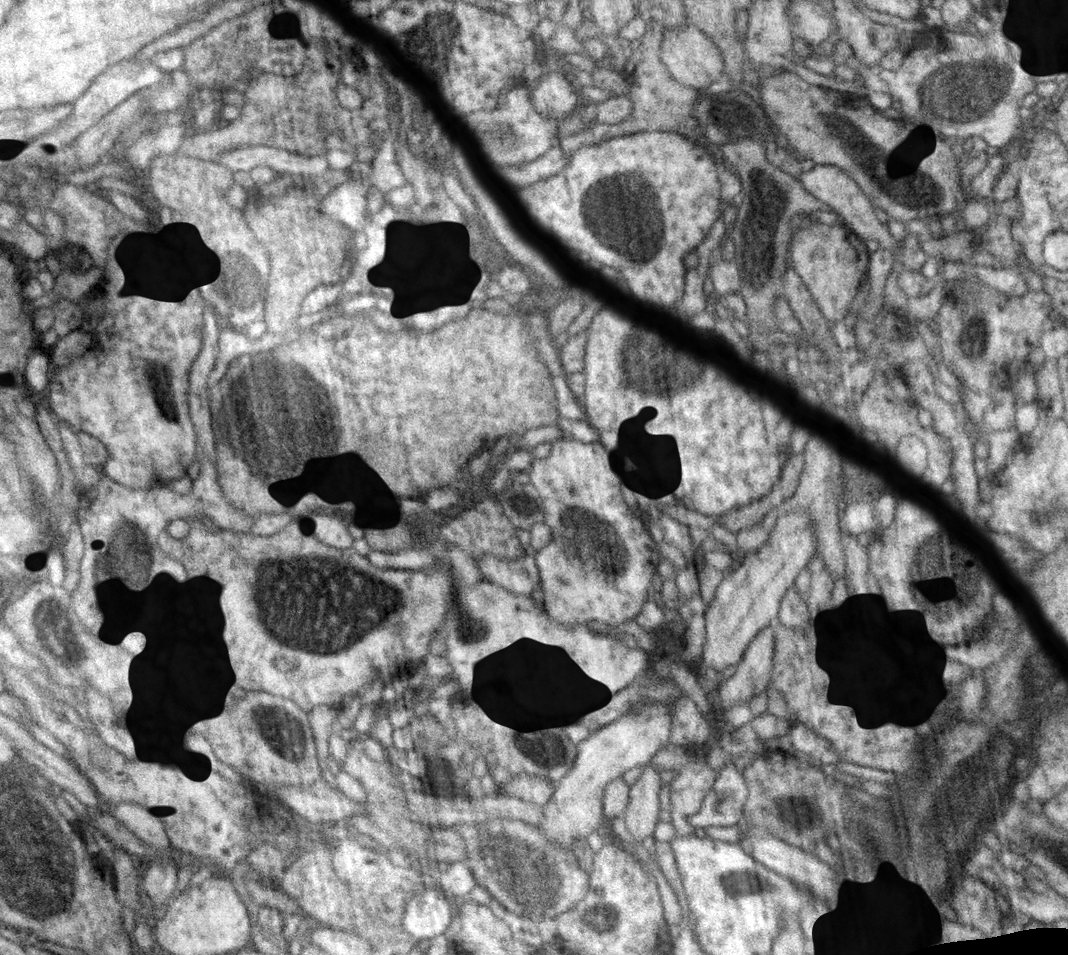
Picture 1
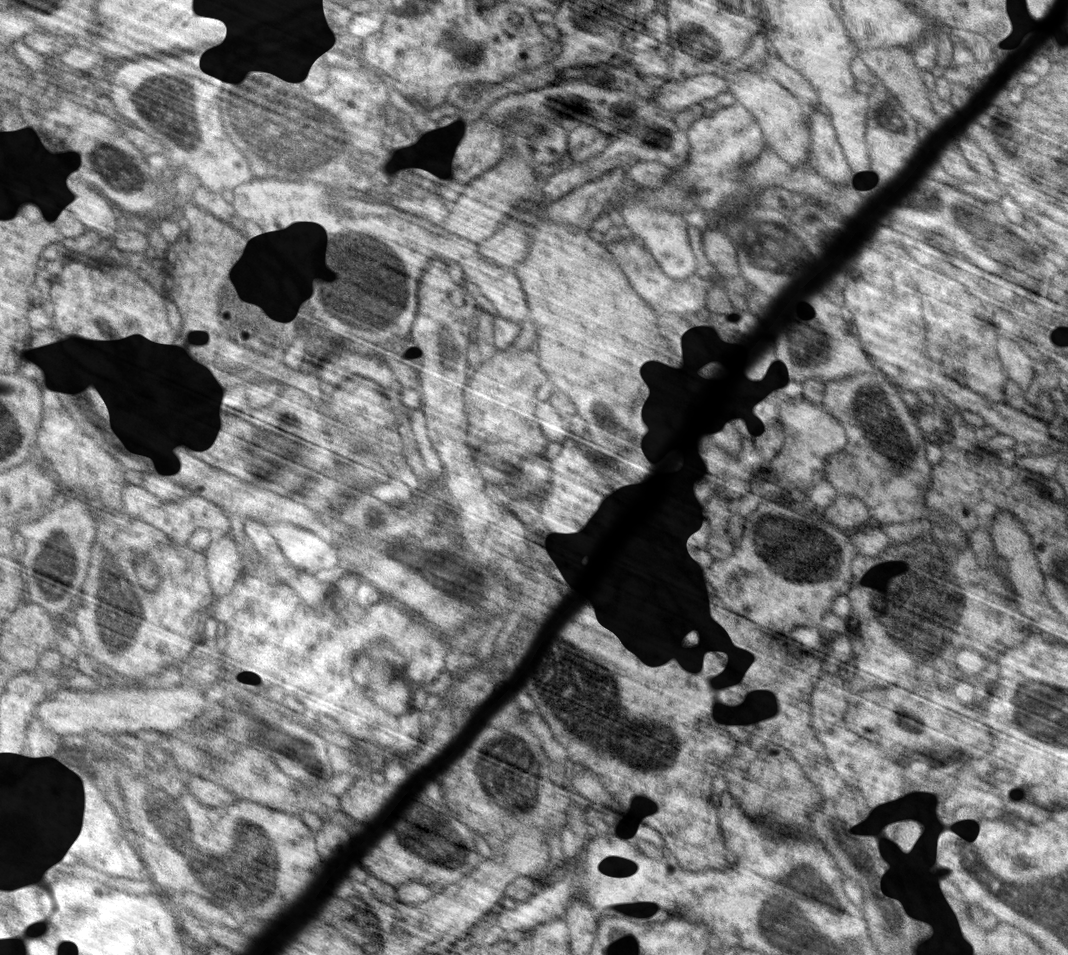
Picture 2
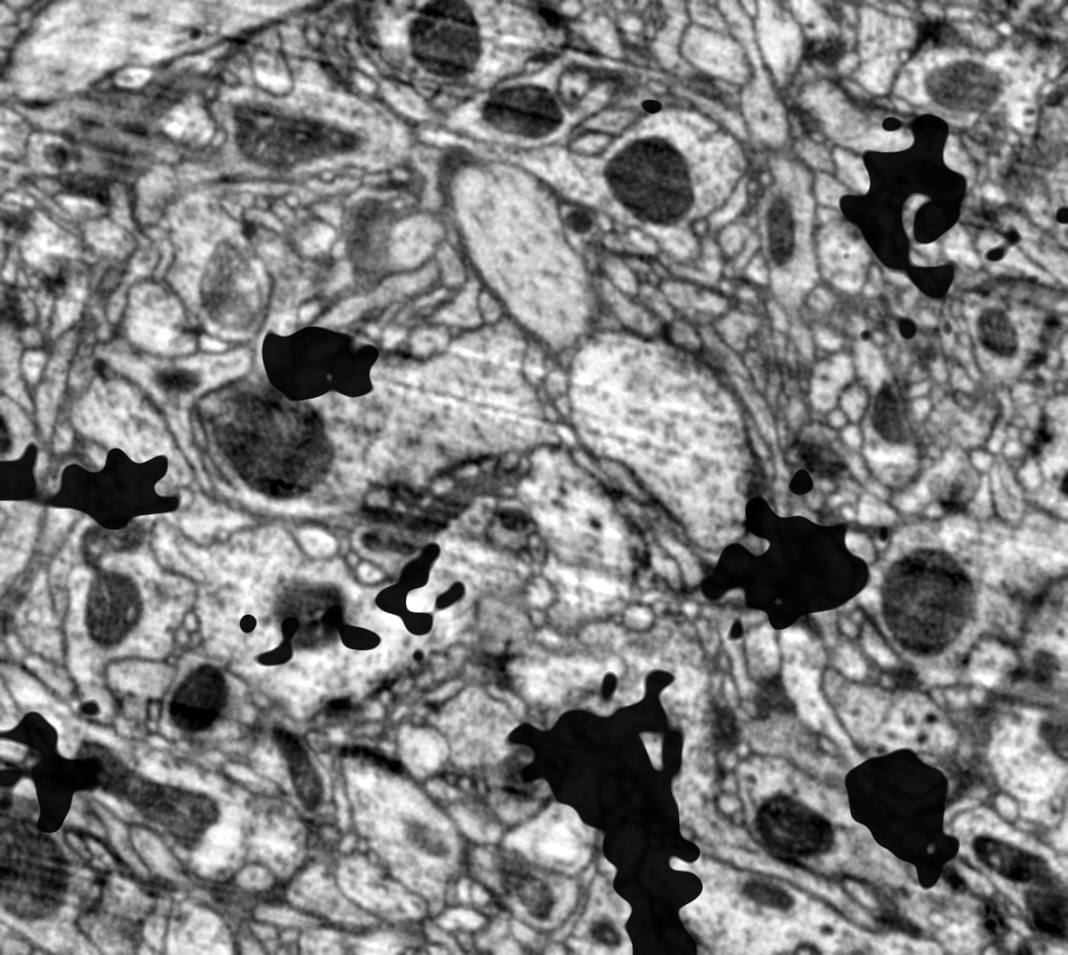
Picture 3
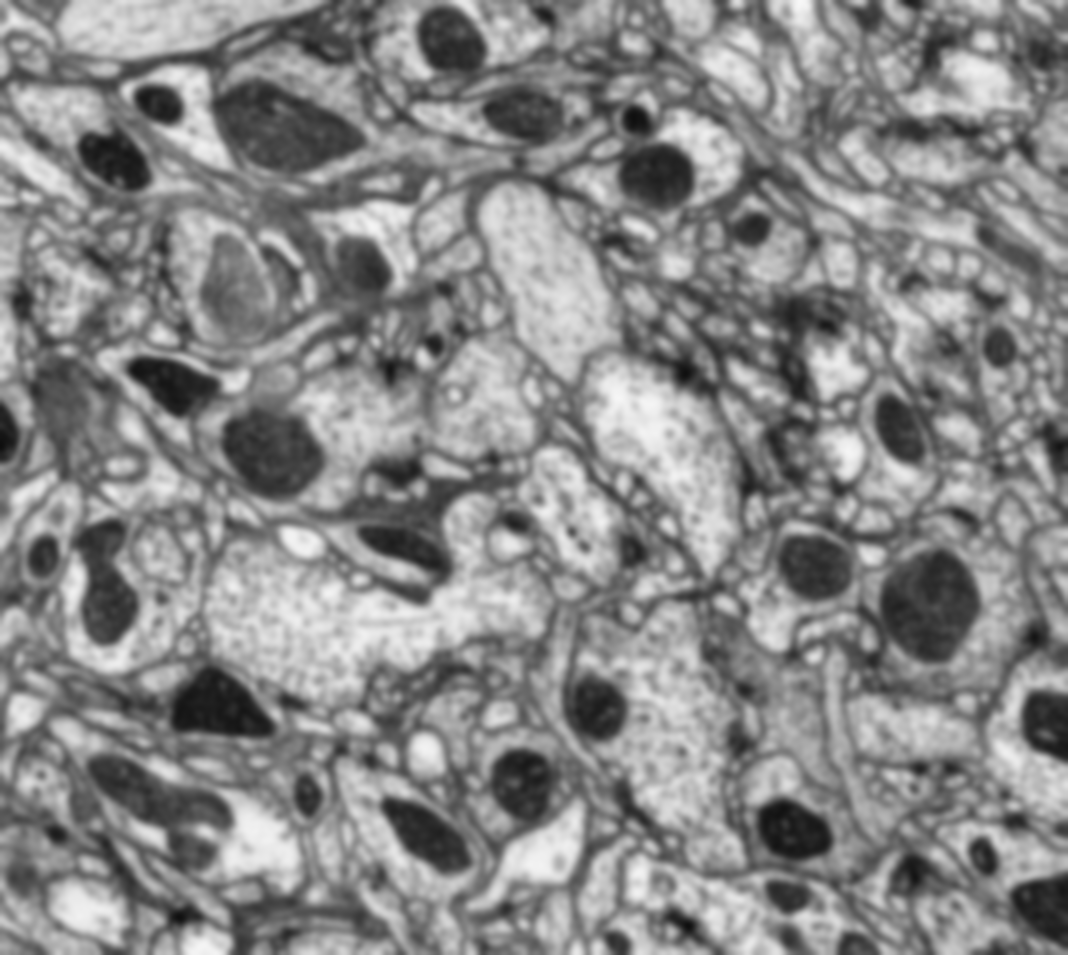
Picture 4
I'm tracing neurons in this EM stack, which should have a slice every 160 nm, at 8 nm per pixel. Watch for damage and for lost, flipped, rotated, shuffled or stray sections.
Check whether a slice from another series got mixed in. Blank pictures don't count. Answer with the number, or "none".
none

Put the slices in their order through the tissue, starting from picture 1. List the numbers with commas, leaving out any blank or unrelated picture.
1, 3, 4, 2

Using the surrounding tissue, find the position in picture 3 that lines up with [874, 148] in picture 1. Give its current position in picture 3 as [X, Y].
[883, 137]

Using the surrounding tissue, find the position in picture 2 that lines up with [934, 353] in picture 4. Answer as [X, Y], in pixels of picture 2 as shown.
[904, 328]

